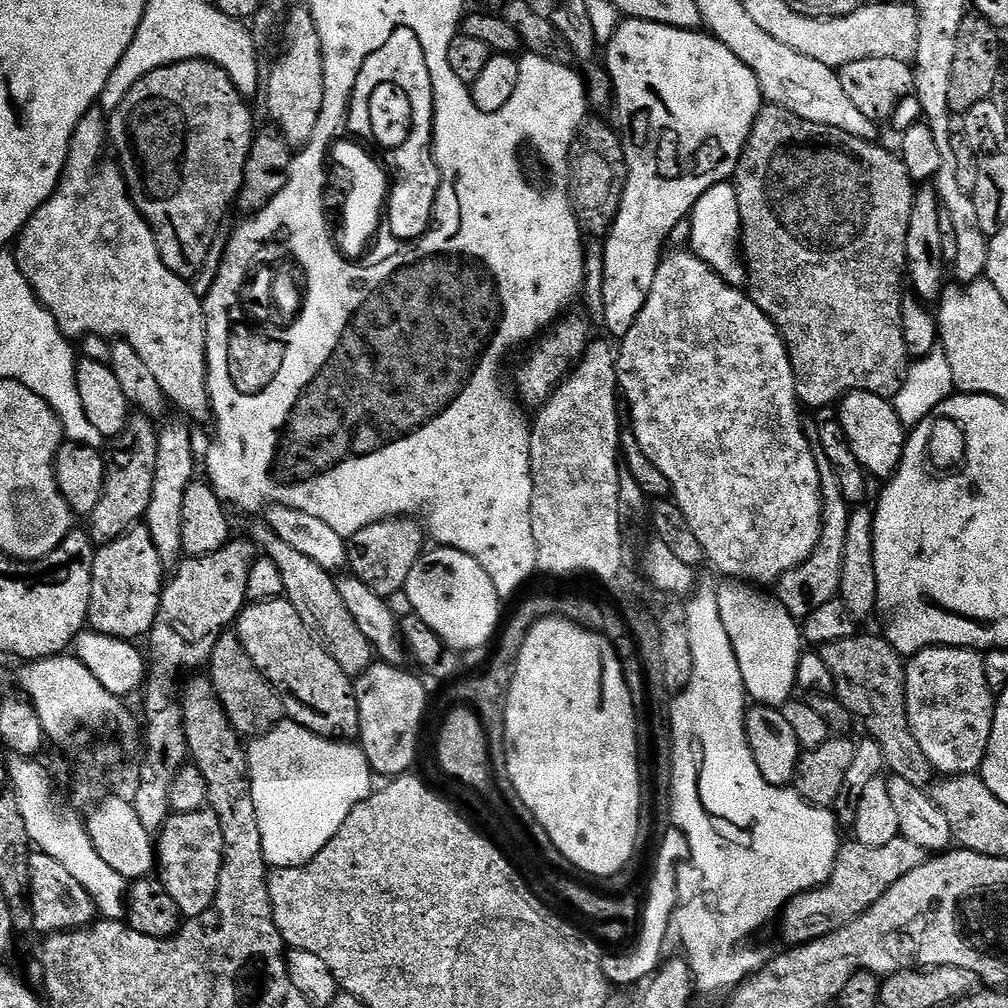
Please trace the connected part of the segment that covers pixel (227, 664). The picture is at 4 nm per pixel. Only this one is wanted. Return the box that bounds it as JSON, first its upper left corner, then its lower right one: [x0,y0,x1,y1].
[206,630,285,738]

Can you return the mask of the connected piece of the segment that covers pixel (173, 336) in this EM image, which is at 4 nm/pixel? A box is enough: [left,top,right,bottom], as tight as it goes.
[14,110,209,420]

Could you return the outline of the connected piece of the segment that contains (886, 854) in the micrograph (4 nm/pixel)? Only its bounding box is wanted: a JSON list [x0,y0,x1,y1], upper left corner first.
[780,835,926,945]

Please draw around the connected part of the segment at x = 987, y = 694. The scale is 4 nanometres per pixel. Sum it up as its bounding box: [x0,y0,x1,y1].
[906,648,997,776]

